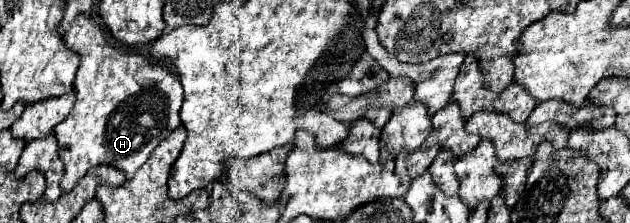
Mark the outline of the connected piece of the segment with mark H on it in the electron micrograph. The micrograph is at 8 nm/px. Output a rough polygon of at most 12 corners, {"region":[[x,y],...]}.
{"region":[[77,17],[75,105],[53,131],[63,193],[125,181],[181,125],[177,75]]}

